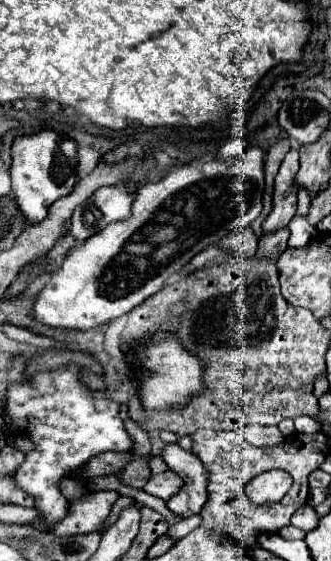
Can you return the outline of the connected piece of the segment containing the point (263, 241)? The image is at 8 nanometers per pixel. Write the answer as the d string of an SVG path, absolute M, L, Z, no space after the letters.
M281 228L277 232L271 232L267 236L261 236L259 238L259 248L257 248L257 258L269 258L275 254L281 254L285 248L287 248L287 238L289 238L289 230L287 228Z

